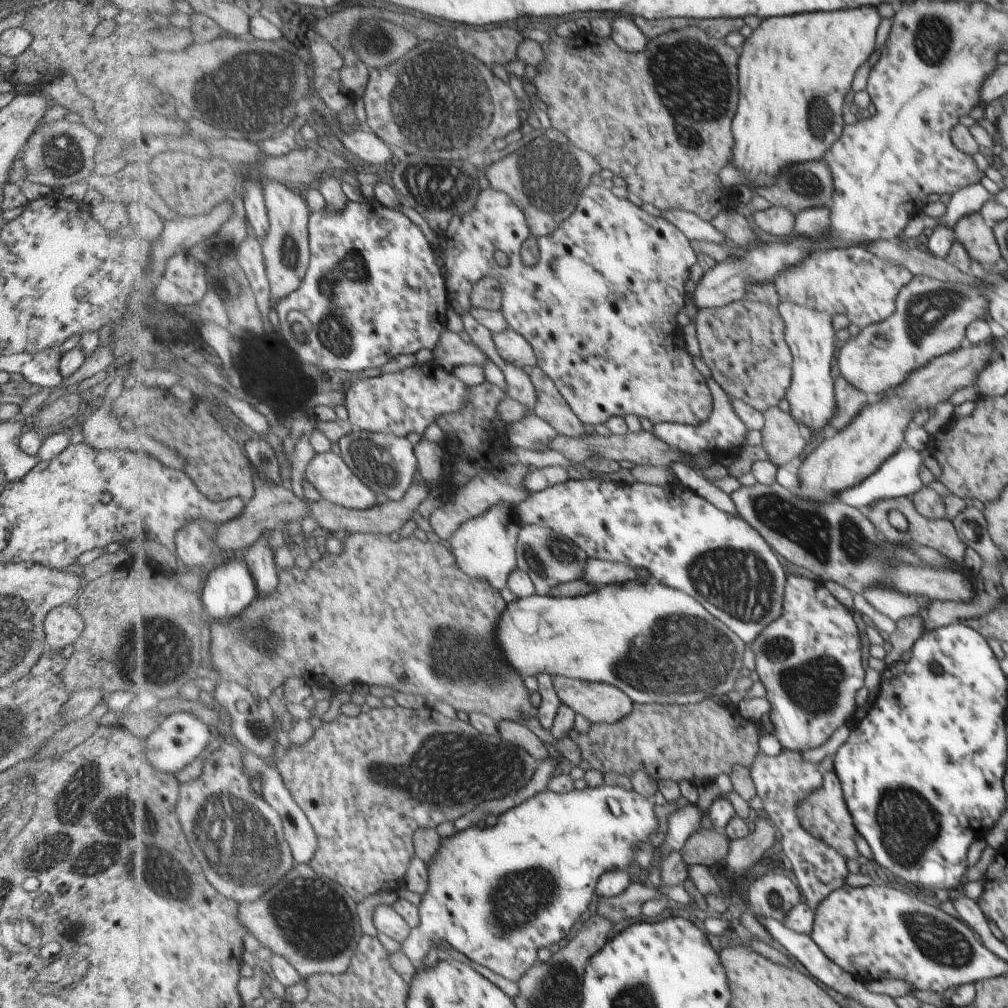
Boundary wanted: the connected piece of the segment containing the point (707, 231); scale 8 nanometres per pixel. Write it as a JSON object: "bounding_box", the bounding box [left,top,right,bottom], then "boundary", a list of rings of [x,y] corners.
{"bounding_box":[662,210,728,244],"boundary":[[[667,210],[662,211],[663,216],[666,217],[672,224],[680,227],[684,234],[688,235],[691,240],[706,240],[706,242],[715,242],[723,244],[728,242],[727,236],[711,221],[703,219],[700,215],[694,212],[686,212],[684,210]]]}

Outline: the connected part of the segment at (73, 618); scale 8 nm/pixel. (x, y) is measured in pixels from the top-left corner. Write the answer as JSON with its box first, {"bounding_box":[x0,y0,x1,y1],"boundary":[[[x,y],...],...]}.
{"bounding_box":[43,605,84,652],"boundary":[[[62,605],[47,614],[43,627],[47,650],[62,652],[82,634],[84,620],[75,606]]]}

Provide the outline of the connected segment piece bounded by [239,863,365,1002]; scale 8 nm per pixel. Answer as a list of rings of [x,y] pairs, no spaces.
[[[296,863],[286,877],[263,894],[263,898],[259,898],[256,902],[241,903],[239,919],[244,926],[247,926],[249,934],[256,937],[261,944],[272,948],[276,955],[282,954],[292,964],[294,960],[290,958],[296,958],[296,968],[303,976],[303,982],[294,985],[294,988],[288,988],[288,998],[292,1002],[304,1002],[311,995],[308,985],[310,976],[318,973],[337,975],[348,972],[365,935],[362,929],[363,918],[359,913],[359,902],[340,883],[318,874],[311,864]]]

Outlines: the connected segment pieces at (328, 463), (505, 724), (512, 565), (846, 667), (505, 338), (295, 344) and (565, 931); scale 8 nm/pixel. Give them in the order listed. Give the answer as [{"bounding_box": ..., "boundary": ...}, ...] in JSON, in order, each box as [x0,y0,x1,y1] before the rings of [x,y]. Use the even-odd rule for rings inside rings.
[{"bounding_box":[306,454,377,510],"boundary":[[[317,454],[307,468],[306,478],[324,499],[336,504],[360,510],[377,505],[377,492],[358,476],[342,454]]]},{"bounding_box":[499,719,550,762],"boundary":[[[504,719],[499,723],[501,735],[510,742],[529,750],[540,762],[549,759],[550,750],[540,736],[522,721]]]},{"bounding_box":[449,502,524,591],"boundary":[[[501,502],[493,506],[487,513],[478,515],[468,522],[465,522],[451,538],[449,545],[455,550],[457,561],[468,575],[477,579],[480,583],[487,583],[489,586],[495,586],[503,591],[509,586],[511,574],[519,568],[519,542],[520,533],[524,522],[518,509],[509,502]]]},{"bounding_box":[750,575,864,753],"boundary":[[[790,575],[783,609],[782,616],[772,622],[750,648],[755,653],[756,670],[767,688],[766,697],[772,706],[773,734],[783,749],[803,753],[826,744],[832,732],[844,726],[856,712],[854,696],[864,684],[860,638],[852,614],[825,586],[814,580]]]},{"bounding_box":[493,326,539,371],"boundary":[[[510,326],[504,332],[494,333],[493,337],[500,354],[508,362],[529,371],[539,364],[535,348],[515,328]]]},{"bounding_box":[278,196,449,374],"boundary":[[[376,196],[364,197],[360,202],[350,201],[344,211],[330,211],[329,207],[322,212],[312,211],[312,216],[310,216],[310,250],[313,252],[310,270],[304,278],[302,288],[292,292],[292,296],[288,300],[280,300],[280,304],[278,304],[278,312],[282,318],[282,326],[284,326],[284,336],[290,340],[292,348],[302,356],[304,362],[315,364],[328,372],[344,370],[344,372],[354,374],[358,372],[360,374],[370,368],[380,369],[382,366],[386,366],[390,360],[394,360],[396,356],[418,354],[422,348],[428,348],[434,352],[440,344],[443,332],[448,328],[449,286],[438,262],[436,262],[436,254],[439,252],[434,250],[430,240],[426,238],[426,234],[420,230],[420,226],[410,216],[406,216],[402,211],[387,207]]]},{"bounding_box":[402,786,660,983],"boundary":[[[602,786],[588,787],[584,790],[576,789],[574,792],[564,794],[550,790],[544,791],[528,799],[524,804],[499,815],[498,822],[494,826],[480,828],[480,826],[474,825],[463,831],[458,831],[454,836],[442,838],[438,852],[429,864],[429,888],[422,896],[420,926],[414,929],[409,939],[404,942],[402,952],[410,958],[414,967],[420,968],[425,964],[430,945],[433,946],[434,942],[438,942],[438,940],[440,943],[442,940],[446,940],[470,960],[482,964],[482,966],[486,966],[498,974],[500,974],[500,958],[506,958],[508,966],[504,966],[504,968],[516,968],[516,970],[512,970],[516,974],[510,976],[510,980],[519,983],[540,960],[540,952],[544,946],[552,946],[552,944],[558,944],[558,942],[568,938],[568,934],[574,930],[578,920],[581,920],[582,916],[588,912],[588,908],[592,906],[592,900],[596,896],[598,884],[600,884],[603,876],[614,869],[630,868],[632,862],[637,863],[636,846],[640,844],[640,840],[650,842],[650,836],[658,830],[658,824],[660,824],[660,820],[658,820],[656,804],[653,799],[640,794],[636,789],[626,790],[626,788]]]}]

